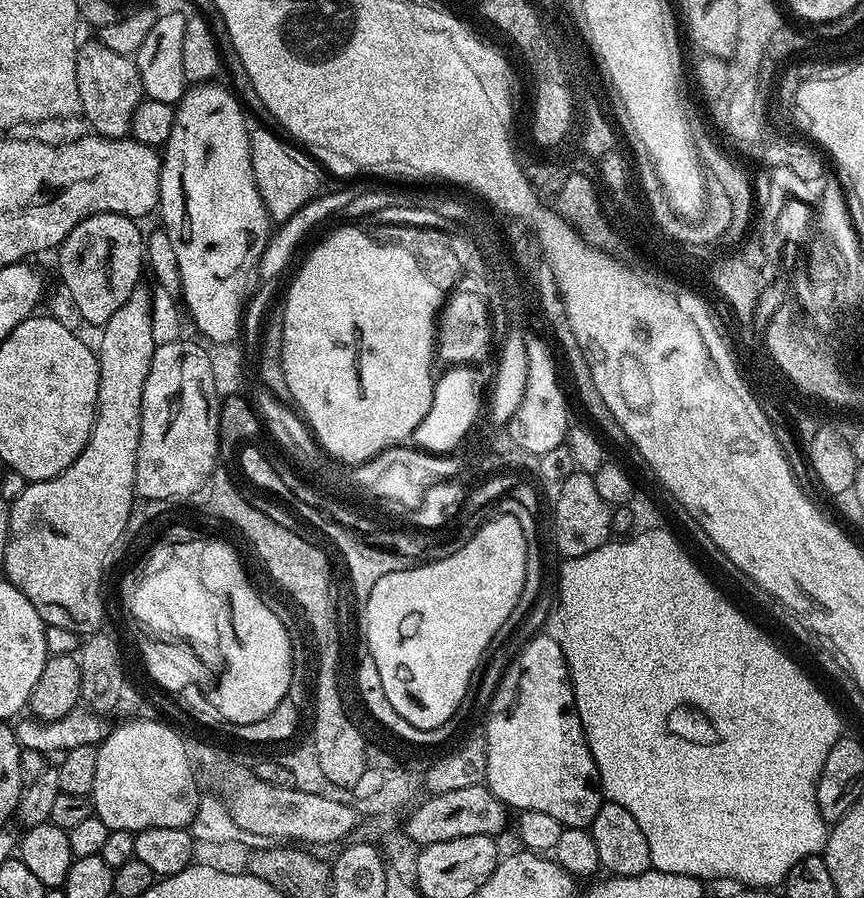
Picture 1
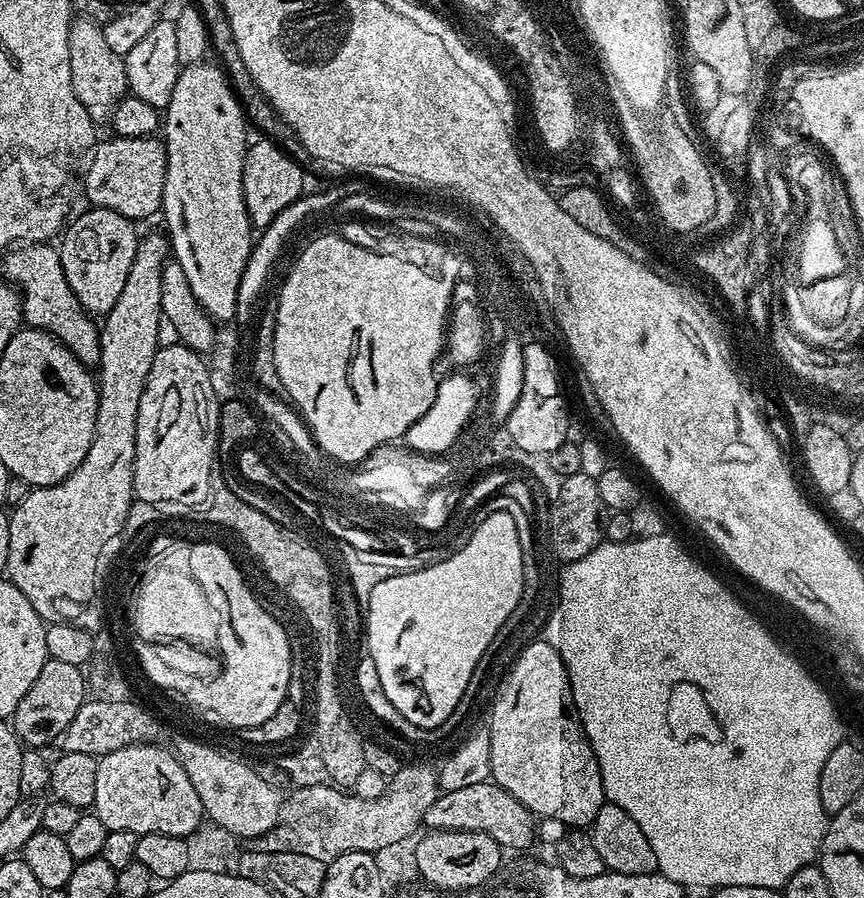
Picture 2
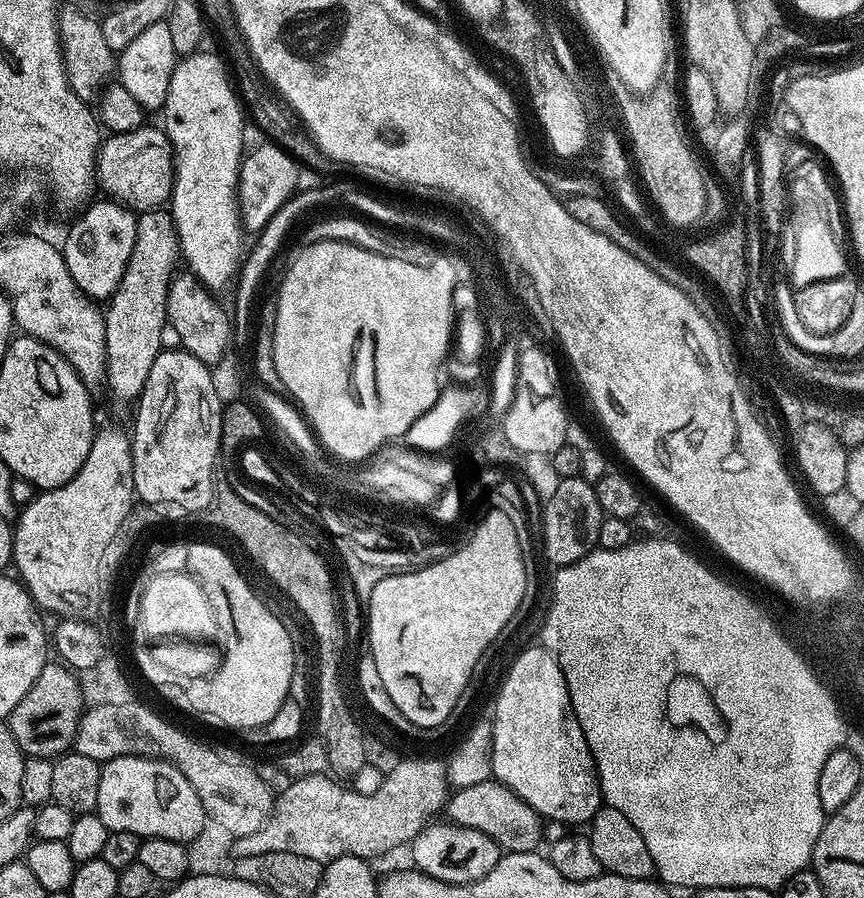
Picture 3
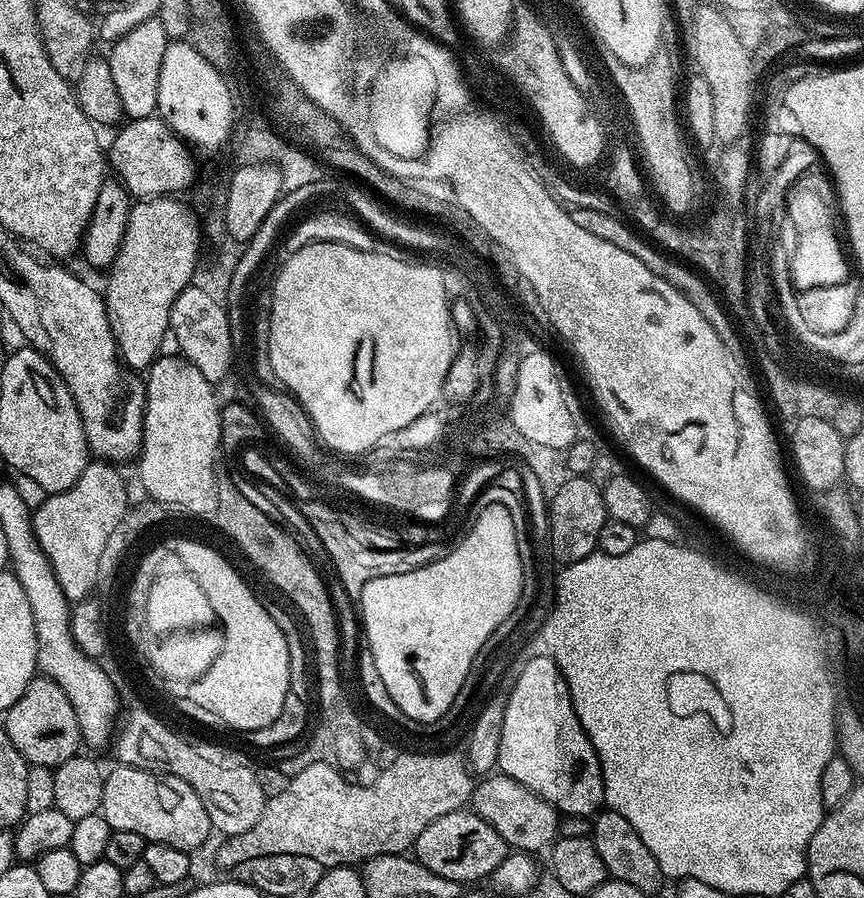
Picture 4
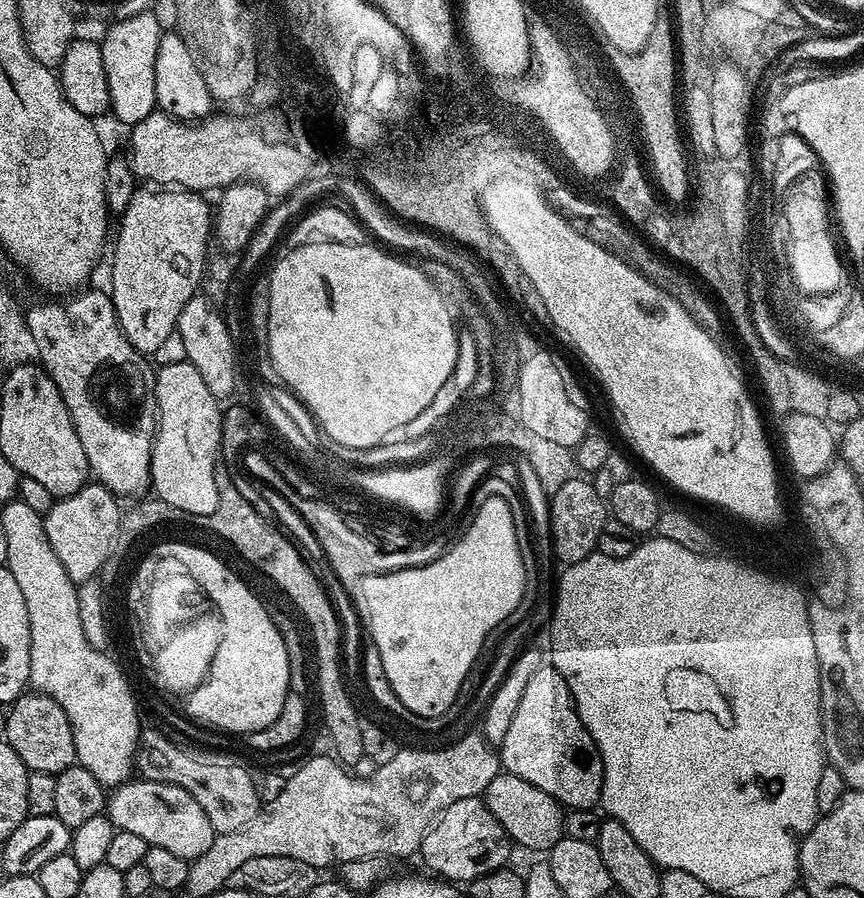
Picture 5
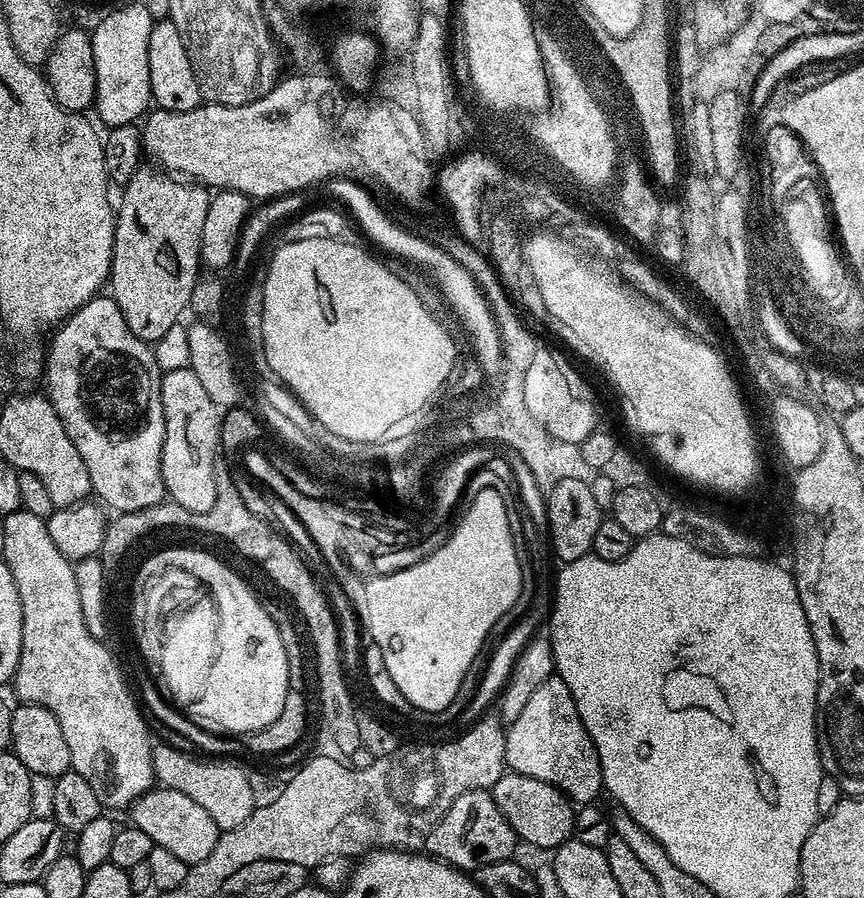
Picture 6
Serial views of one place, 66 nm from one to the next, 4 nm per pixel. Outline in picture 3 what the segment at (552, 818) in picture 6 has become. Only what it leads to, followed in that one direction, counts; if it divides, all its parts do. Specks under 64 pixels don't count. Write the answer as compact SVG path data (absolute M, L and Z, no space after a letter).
M495 778L478 782L478 786L455 789L449 795L447 812L447 819L451 823L482 830L482 834L499 844L504 852L537 851L541 847L542 817L525 800L518 798L514 790L510 790Z

